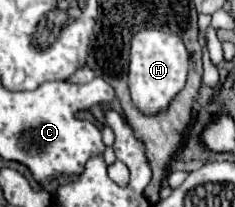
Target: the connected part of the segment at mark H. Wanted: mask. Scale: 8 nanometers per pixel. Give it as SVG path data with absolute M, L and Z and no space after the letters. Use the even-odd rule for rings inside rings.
M148 25L139 31L129 49L128 86L135 107L143 113L159 113L183 89L189 71L189 55L177 34L165 33L161 27Z

